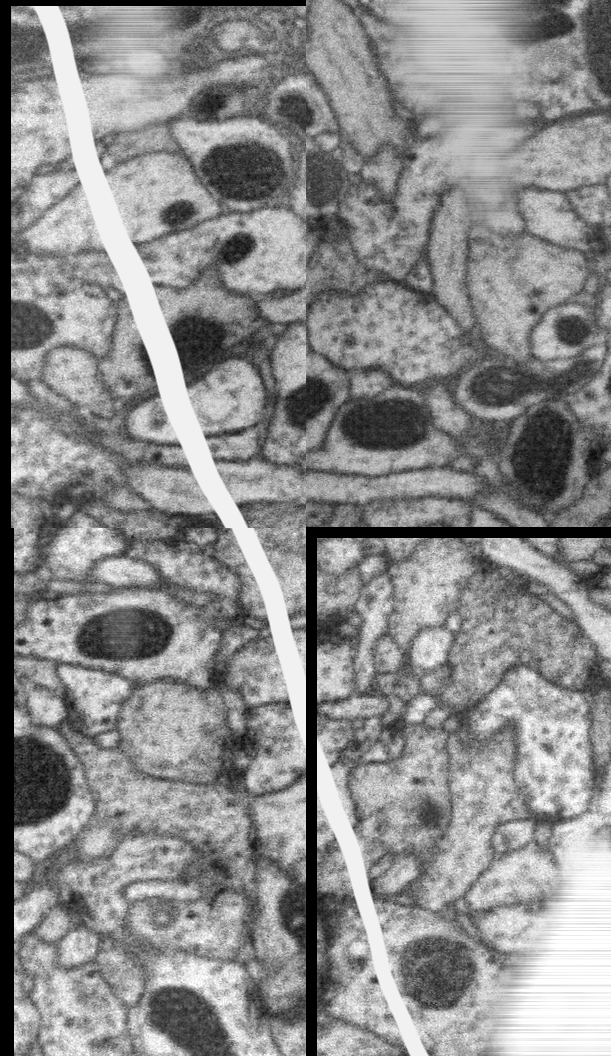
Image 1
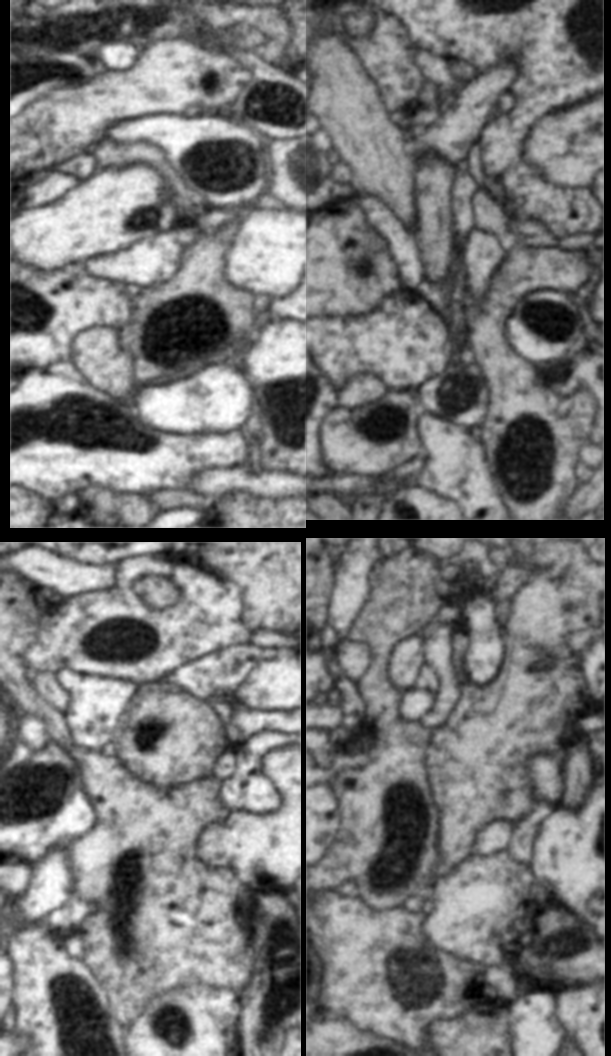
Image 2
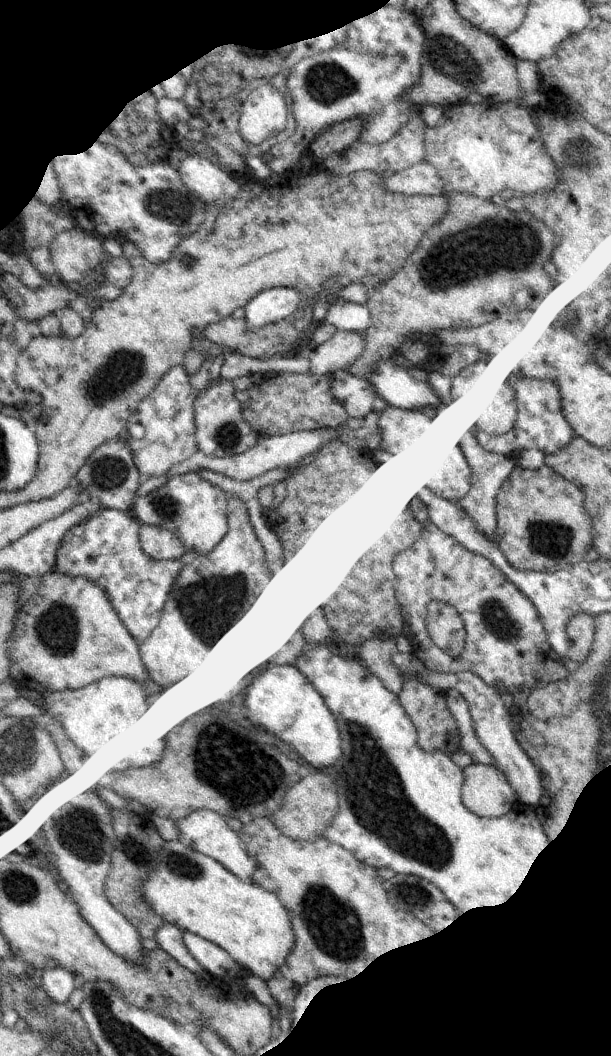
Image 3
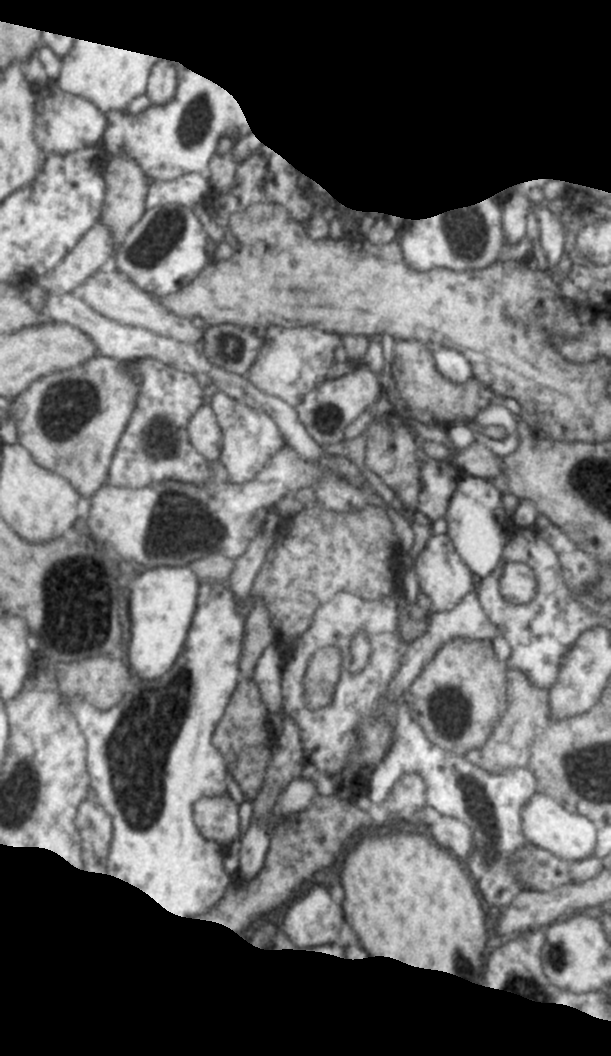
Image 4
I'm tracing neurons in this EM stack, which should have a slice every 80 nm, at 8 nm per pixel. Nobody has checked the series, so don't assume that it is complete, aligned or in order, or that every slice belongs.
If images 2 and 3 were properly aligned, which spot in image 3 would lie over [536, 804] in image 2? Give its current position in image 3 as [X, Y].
[362, 165]

